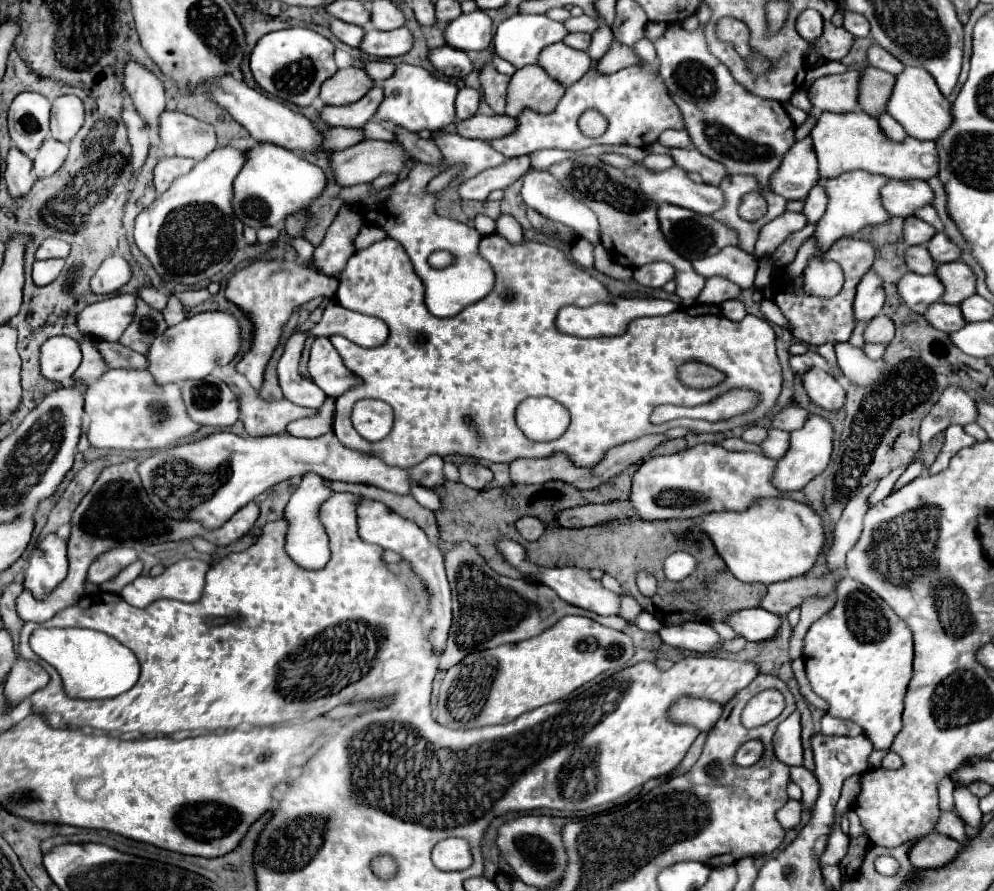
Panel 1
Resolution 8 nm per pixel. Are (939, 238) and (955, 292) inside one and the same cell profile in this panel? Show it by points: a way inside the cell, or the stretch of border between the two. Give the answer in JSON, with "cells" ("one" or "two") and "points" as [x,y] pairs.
{"cells":"two","points":[[939,266],[960,260]]}

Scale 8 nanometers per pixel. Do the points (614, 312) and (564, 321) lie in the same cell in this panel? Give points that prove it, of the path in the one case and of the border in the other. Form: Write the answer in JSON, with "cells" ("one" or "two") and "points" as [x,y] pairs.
{"cells":"one","points":[[589,330],[564,323]]}

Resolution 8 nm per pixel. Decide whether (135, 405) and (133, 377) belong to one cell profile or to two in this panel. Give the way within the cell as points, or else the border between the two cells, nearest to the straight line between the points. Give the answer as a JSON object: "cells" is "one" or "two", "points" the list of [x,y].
{"cells":"one","points":[[138,406]]}

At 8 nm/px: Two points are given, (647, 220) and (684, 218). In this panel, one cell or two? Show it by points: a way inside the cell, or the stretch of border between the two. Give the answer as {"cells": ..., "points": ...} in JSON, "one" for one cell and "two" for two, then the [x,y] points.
{"cells":"two","points":[[659,204],[658,219],[662,233],[664,233],[670,245],[682,257],[692,262]]}

